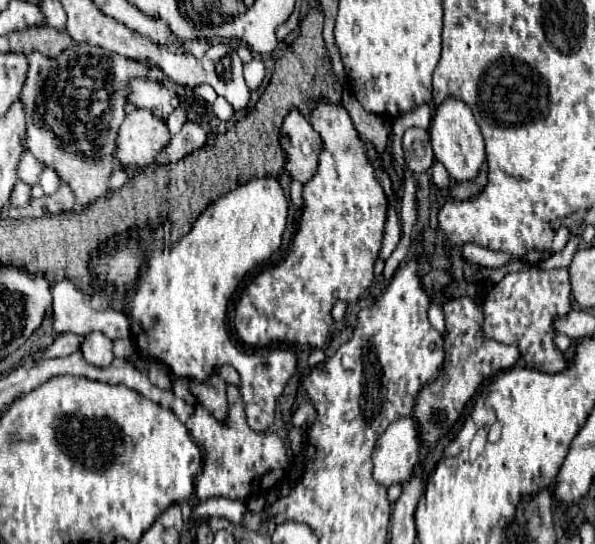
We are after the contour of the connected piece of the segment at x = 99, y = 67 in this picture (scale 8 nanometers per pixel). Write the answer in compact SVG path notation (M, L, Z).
M74 44L56 58L48 58L42 52L34 50L28 58L30 58L28 78L20 92L20 102L24 104L24 116L26 116L26 132L22 138L22 148L32 152L42 164L52 168L72 188L78 206L86 208L110 192L108 178L114 166L118 128L126 116L128 80L148 78L148 80L164 82L166 74L162 74L162 68L150 60L124 58L120 54L106 52L100 46L98 50L96 48L90 50L88 44Z

